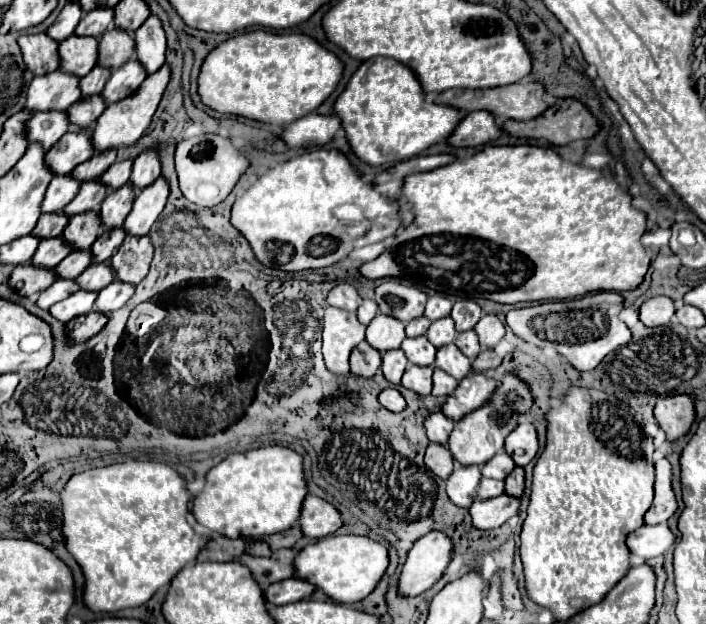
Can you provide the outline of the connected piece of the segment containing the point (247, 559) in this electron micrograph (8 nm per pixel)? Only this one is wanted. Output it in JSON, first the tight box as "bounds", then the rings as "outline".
{"bounds":[235,548,295,588],"outline":[[[285,548],[285,550],[275,550],[271,558],[257,558],[251,554],[241,554],[235,558],[235,562],[247,566],[253,574],[253,580],[261,588],[265,588],[273,582],[281,582],[281,580],[291,578],[295,574],[293,556],[295,556],[295,552]]]}

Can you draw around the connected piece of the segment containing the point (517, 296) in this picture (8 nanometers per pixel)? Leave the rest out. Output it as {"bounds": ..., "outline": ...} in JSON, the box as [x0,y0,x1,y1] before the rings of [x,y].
{"bounds":[359,146,649,304],"outline":[[[485,146],[477,154],[473,154],[467,160],[455,160],[447,166],[441,166],[437,170],[429,172],[419,172],[419,174],[409,174],[401,186],[403,198],[411,204],[411,212],[415,220],[403,228],[401,234],[395,236],[395,246],[385,250],[381,256],[377,256],[371,262],[365,262],[359,266],[359,274],[369,278],[369,280],[379,280],[379,278],[397,278],[401,282],[413,284],[417,288],[427,286],[429,290],[449,296],[449,298],[485,298],[493,300],[499,304],[519,304],[519,302],[543,302],[543,300],[569,300],[569,298],[579,298],[585,294],[593,292],[623,292],[623,290],[635,290],[641,282],[643,276],[647,274],[649,268],[649,254],[645,252],[643,244],[639,242],[641,236],[647,230],[647,216],[645,212],[637,210],[631,204],[631,194],[623,188],[613,178],[605,178],[599,170],[585,168],[573,162],[563,160],[555,150],[551,148],[541,148],[541,146]]]}

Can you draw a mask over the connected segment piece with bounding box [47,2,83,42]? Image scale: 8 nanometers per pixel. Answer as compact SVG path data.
M67 2L65 8L61 10L61 14L57 16L57 20L47 28L47 34L55 42L63 42L65 38L69 38L75 32L81 16L83 16L81 6L77 2Z

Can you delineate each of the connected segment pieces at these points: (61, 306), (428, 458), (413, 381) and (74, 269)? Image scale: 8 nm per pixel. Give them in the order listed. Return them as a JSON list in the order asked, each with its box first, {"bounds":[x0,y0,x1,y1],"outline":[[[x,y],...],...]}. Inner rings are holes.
[{"bounds":[49,290,97,324],"outline":[[[79,290],[79,292],[75,292],[73,296],[57,302],[57,304],[49,310],[49,314],[51,314],[53,318],[57,318],[59,322],[67,324],[69,320],[73,320],[73,318],[77,318],[77,316],[89,314],[89,312],[93,310],[95,298],[97,298],[97,294],[89,294],[89,292]]]},{"bounds":[425,444,455,478],"outline":[[[429,444],[427,446],[427,452],[425,452],[425,466],[439,478],[449,478],[453,468],[455,468],[455,462],[453,462],[453,456],[449,454],[449,450],[445,446],[437,446],[437,444]]]},{"bounds":[401,364,433,396],"outline":[[[409,364],[405,374],[403,374],[401,384],[407,390],[417,392],[419,396],[429,396],[431,394],[431,374],[433,374],[433,368],[429,368],[429,366],[419,368],[419,366]]]},{"bounds":[55,250,91,280],"outline":[[[75,250],[69,254],[69,258],[65,258],[65,262],[61,262],[61,266],[57,266],[55,274],[57,274],[57,278],[75,280],[89,264],[91,264],[91,252],[89,250]]]}]

